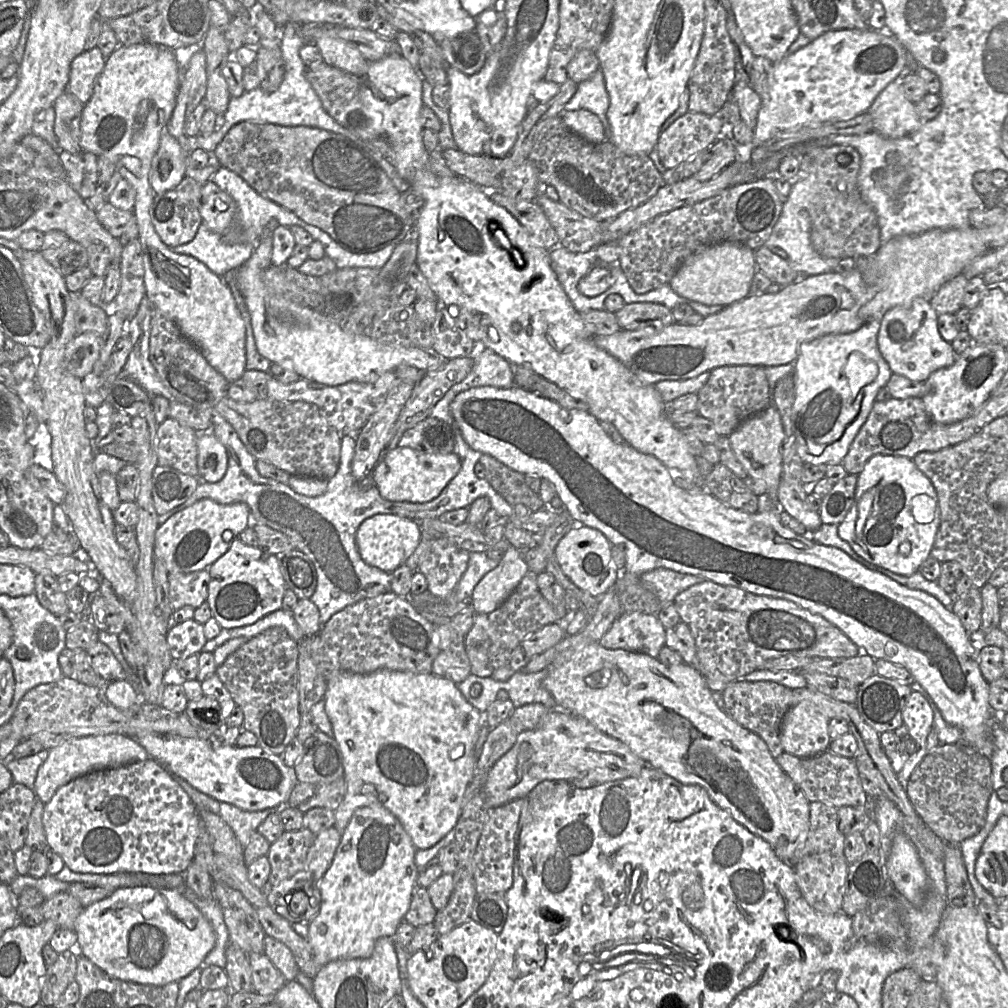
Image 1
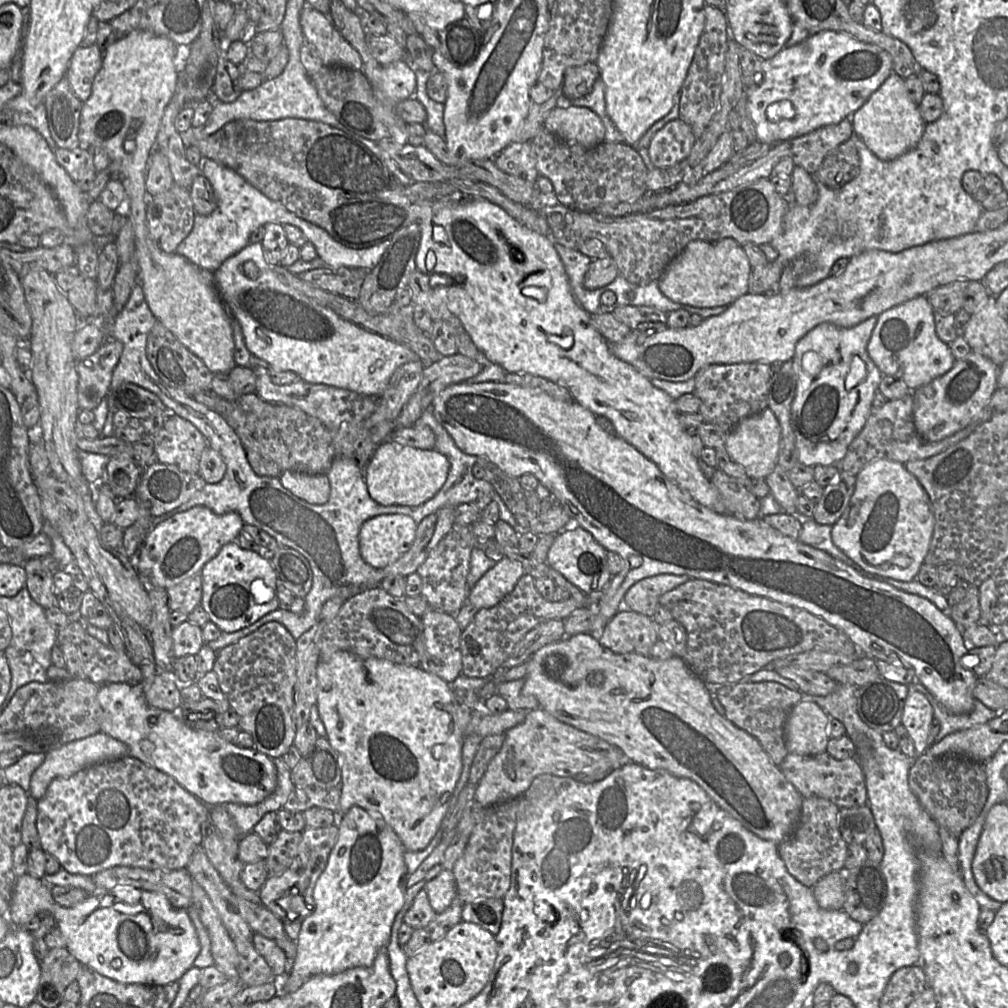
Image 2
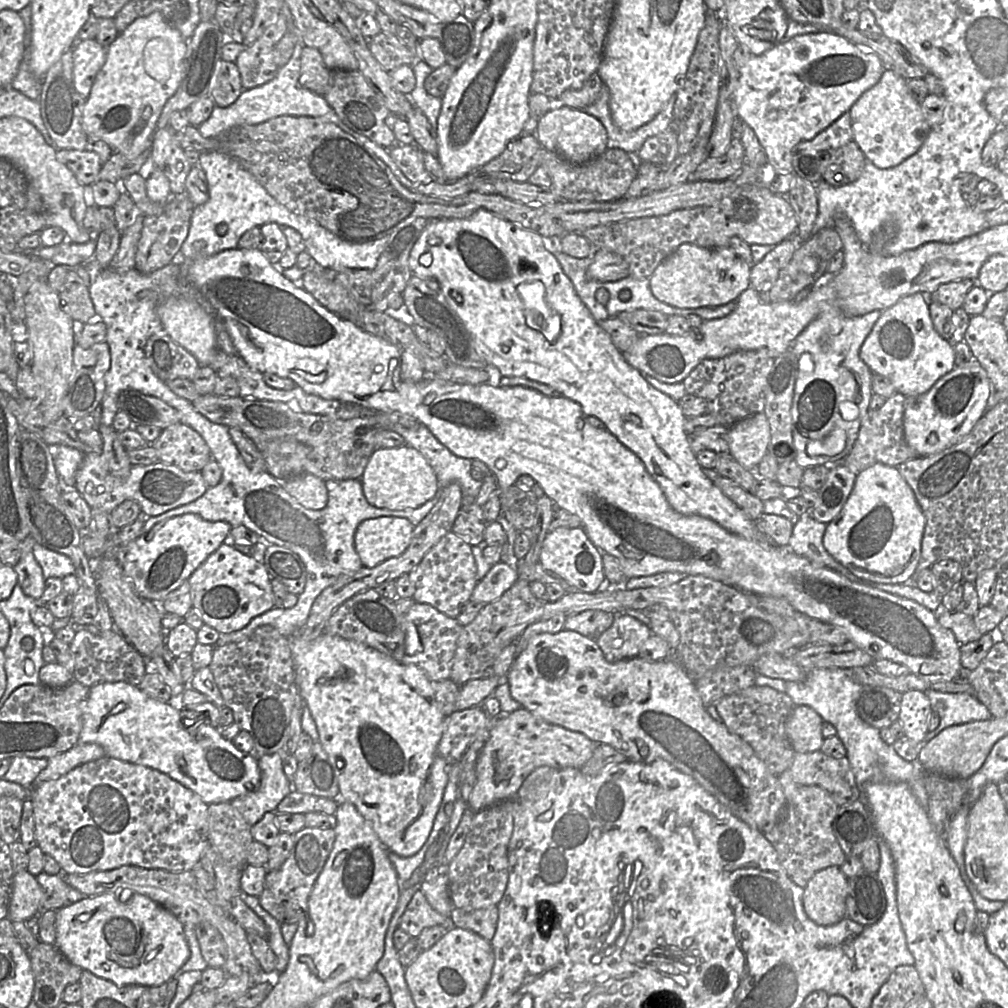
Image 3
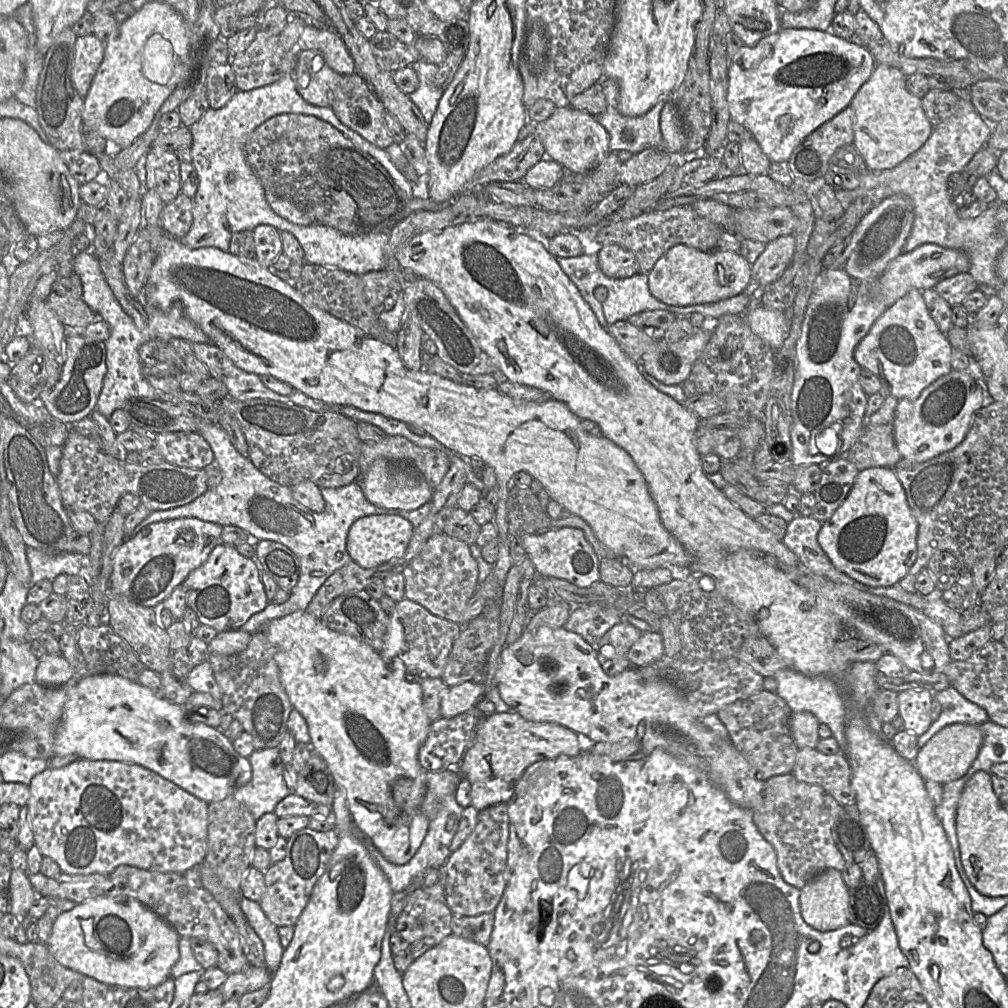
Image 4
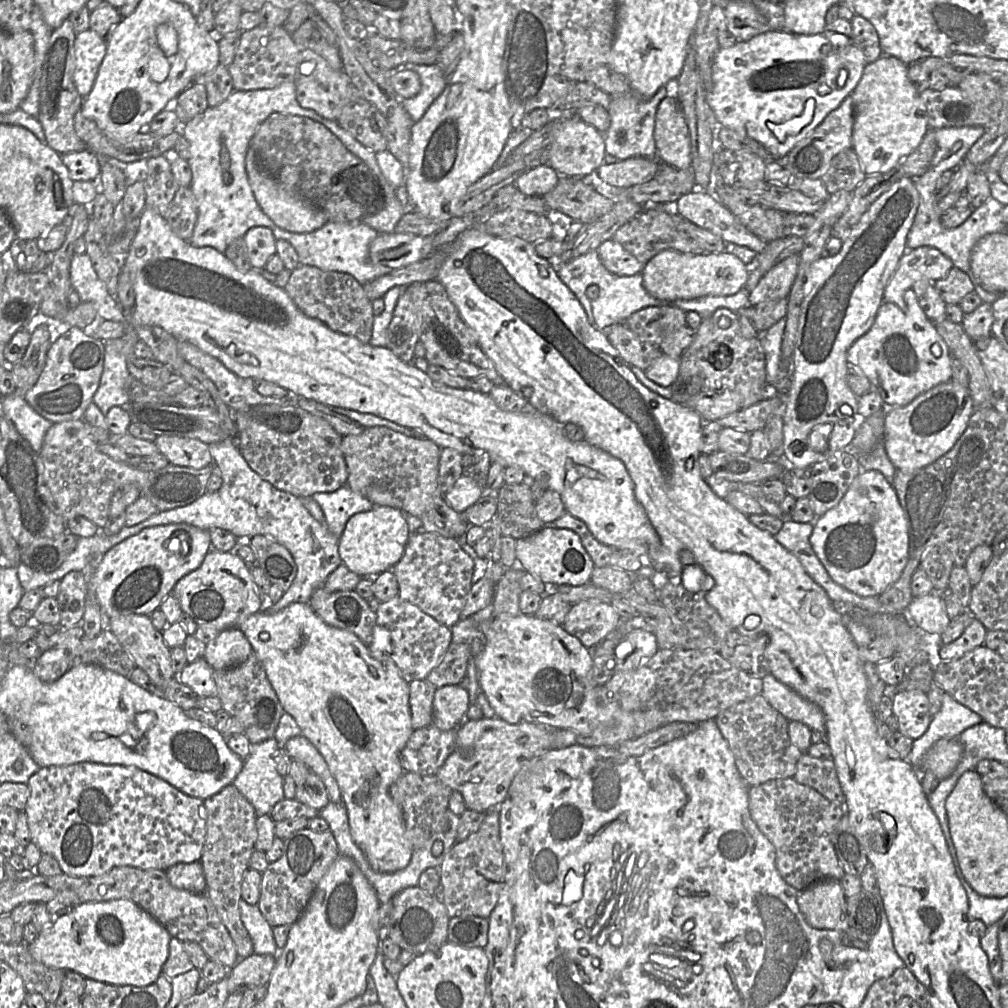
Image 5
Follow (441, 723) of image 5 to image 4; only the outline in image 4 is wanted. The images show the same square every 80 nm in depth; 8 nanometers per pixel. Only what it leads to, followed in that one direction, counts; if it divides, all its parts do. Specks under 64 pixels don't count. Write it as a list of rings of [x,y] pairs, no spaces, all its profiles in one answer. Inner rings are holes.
[[[467,681],[449,687],[441,700],[442,718],[453,718],[472,709],[484,694],[485,685],[481,682]]]

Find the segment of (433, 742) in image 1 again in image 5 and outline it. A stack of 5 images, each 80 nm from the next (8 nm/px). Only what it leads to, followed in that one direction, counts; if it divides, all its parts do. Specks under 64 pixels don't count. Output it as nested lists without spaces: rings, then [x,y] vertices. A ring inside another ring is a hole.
[[[292,603],[283,610],[275,613],[259,611],[248,616],[238,625],[251,644],[253,653],[262,663],[267,678],[271,683],[284,712],[291,715],[299,726],[301,733],[306,737],[322,755],[327,766],[336,779],[341,792],[342,802],[345,805],[350,834],[355,844],[363,851],[372,869],[380,873],[393,873],[404,869],[413,853],[410,842],[405,838],[405,823],[401,808],[394,802],[390,795],[390,787],[395,783],[404,770],[400,763],[400,754],[414,729],[411,723],[411,711],[409,705],[409,682],[405,681],[401,672],[390,658],[381,662],[371,655],[368,646],[354,633],[326,624],[312,609],[309,603]]]

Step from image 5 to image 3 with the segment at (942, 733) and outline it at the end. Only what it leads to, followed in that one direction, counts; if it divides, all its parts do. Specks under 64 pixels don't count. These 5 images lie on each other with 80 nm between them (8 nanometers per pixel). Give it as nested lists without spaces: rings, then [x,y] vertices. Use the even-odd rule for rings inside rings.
[[[935,690],[924,692],[928,694],[932,710],[939,714],[940,723],[935,730],[926,734],[920,743],[921,747],[949,726],[994,718],[984,704],[968,693],[941,693]]]

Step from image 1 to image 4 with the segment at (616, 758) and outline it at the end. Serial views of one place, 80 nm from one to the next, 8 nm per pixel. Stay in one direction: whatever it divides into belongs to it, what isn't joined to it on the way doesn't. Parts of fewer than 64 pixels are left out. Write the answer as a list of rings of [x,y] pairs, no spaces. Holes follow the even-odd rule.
[[[495,712],[483,718],[458,766],[463,779],[471,786],[469,806],[482,811],[507,803],[530,766],[560,756],[577,756],[584,746],[583,738],[570,729],[554,723],[528,721],[517,712]]]

